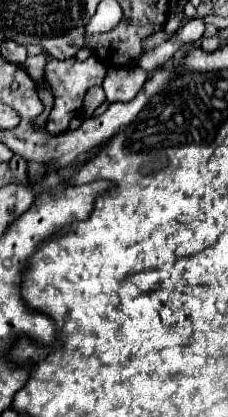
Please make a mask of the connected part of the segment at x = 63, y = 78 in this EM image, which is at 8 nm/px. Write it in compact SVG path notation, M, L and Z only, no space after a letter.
M51 57L47 67L45 67L45 77L51 85L51 91L53 91L53 97L55 97L55 105L53 105L53 111L49 115L46 122L46 130L51 135L61 135L69 129L71 119L81 111L83 107L83 97L87 93L89 87L93 85L101 85L103 79L105 79L105 73L107 73L107 67L103 65L103 61L77 61L75 57L71 59L55 59Z

